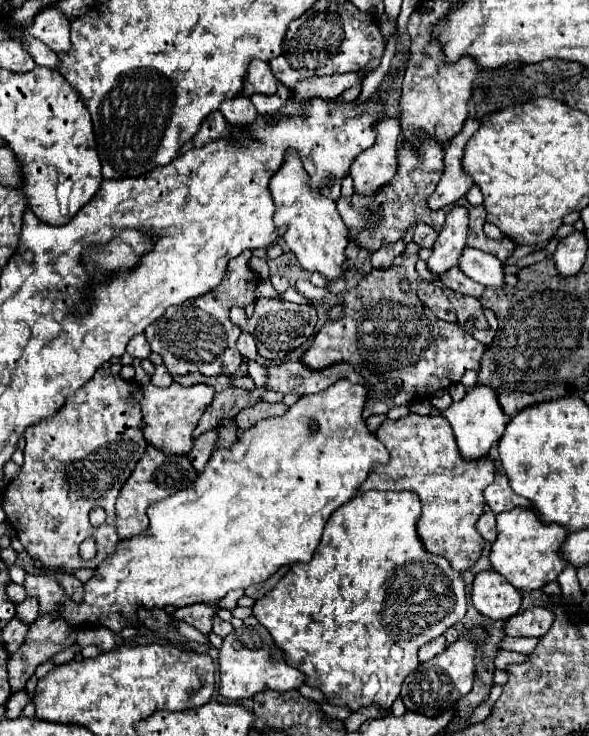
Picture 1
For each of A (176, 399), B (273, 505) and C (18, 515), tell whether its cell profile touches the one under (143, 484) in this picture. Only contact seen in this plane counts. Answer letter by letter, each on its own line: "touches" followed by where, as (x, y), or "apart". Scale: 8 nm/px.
A: touches (166, 452)
B: touches (154, 503)
C: touches (119, 492)

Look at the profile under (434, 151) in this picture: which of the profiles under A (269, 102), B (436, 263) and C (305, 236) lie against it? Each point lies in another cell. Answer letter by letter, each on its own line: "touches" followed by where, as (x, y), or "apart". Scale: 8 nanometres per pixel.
A: apart
B: touches (445, 219)
C: touches (342, 220)

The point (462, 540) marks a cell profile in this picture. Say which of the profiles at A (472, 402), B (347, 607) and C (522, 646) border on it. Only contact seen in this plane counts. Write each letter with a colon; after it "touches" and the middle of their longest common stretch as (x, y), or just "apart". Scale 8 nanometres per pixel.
A: touches (456, 443)
B: touches (417, 523)
C: apart

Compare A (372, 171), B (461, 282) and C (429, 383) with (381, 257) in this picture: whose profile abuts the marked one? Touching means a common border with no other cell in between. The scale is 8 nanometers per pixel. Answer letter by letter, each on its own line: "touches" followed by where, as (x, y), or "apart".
A: apart
B: apart
C: touches (383, 268)

